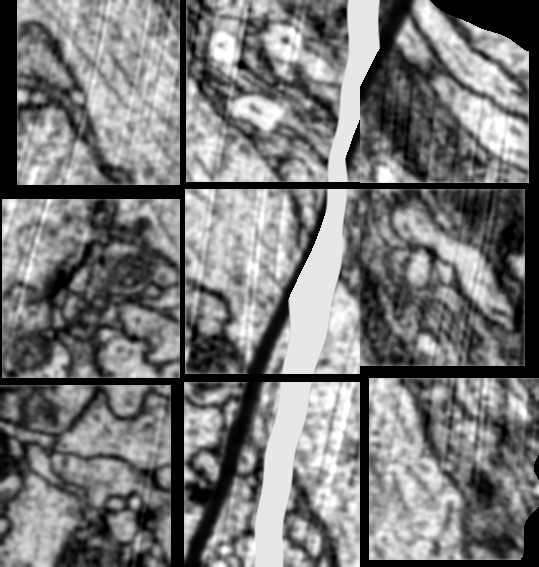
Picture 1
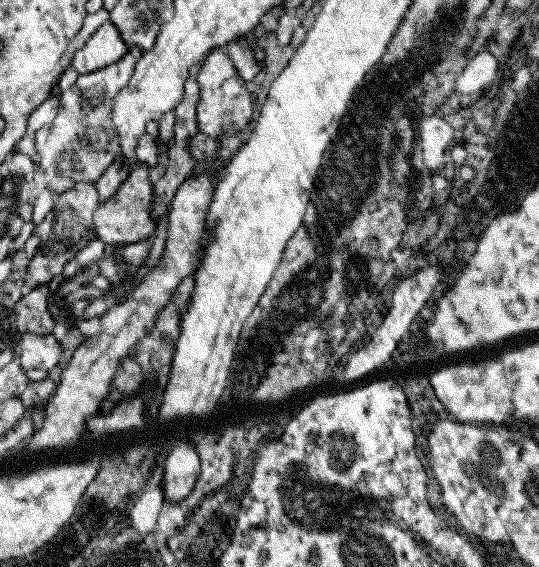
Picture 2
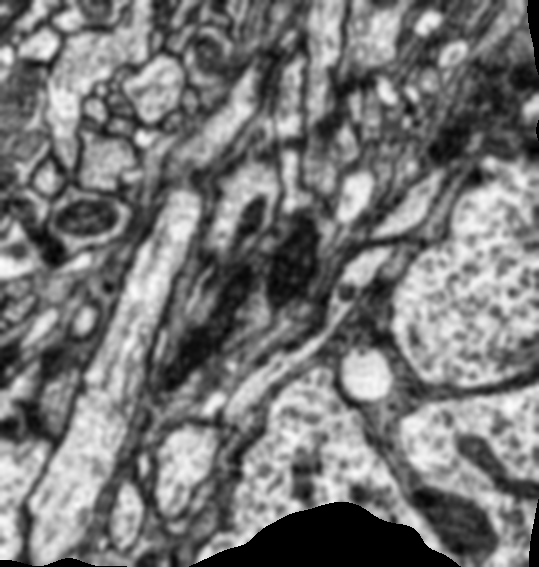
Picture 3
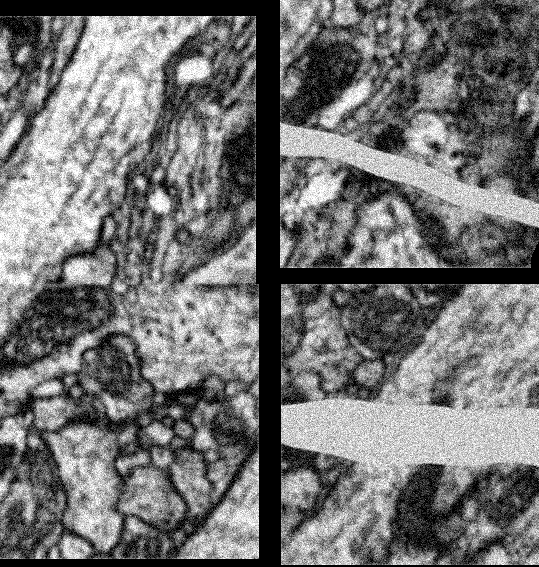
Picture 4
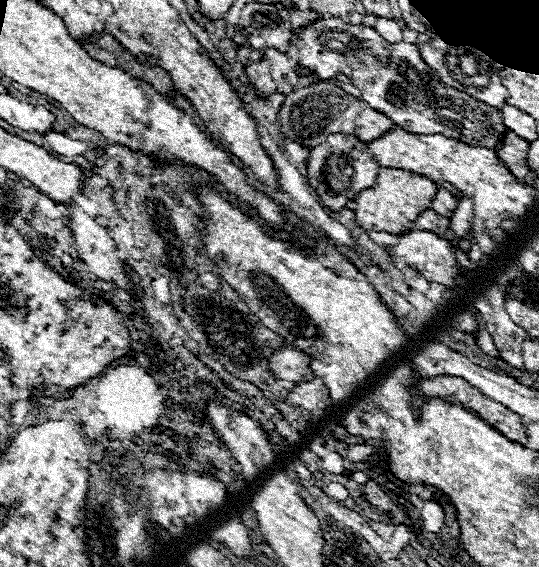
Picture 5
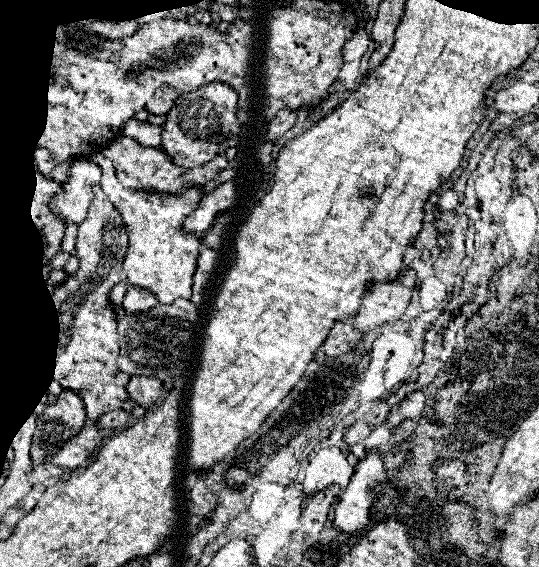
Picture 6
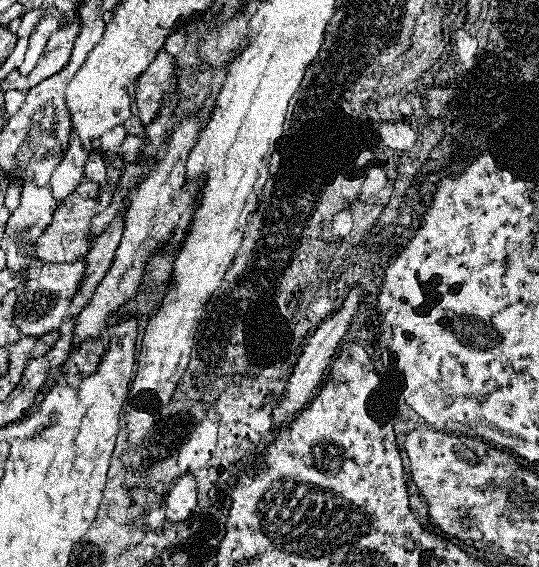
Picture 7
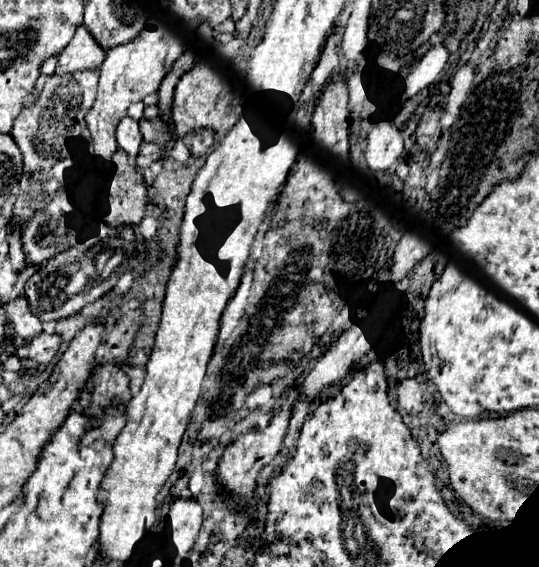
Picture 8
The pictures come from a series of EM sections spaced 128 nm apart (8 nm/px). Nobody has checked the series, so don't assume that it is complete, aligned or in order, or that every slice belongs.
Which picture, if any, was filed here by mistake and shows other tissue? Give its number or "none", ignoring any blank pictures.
none

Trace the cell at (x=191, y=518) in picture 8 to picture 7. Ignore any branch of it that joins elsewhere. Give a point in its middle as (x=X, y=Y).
(x=181, y=502)

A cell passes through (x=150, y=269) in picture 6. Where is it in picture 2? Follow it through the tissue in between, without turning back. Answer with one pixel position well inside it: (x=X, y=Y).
(x=211, y=11)

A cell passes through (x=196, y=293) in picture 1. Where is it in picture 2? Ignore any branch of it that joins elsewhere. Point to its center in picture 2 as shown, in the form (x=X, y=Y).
(x=225, y=107)

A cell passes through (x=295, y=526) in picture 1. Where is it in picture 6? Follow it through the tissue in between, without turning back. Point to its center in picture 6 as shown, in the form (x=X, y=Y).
(x=75, y=455)

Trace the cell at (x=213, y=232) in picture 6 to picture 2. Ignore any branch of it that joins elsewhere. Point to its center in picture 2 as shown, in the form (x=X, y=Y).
(x=127, y=217)

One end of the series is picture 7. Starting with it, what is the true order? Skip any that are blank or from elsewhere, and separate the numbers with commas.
7, 2, 8, 3, 5, 4, 6, 1

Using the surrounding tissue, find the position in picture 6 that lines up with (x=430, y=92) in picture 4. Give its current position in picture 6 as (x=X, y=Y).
(x=436, y=404)

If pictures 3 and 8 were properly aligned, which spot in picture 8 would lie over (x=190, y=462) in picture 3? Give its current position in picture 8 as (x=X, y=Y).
(x=236, y=497)

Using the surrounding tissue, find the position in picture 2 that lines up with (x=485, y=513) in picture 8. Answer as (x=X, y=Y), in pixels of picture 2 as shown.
(x=477, y=525)

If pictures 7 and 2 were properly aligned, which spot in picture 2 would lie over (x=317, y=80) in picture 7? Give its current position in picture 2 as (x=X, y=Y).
(x=370, y=86)

